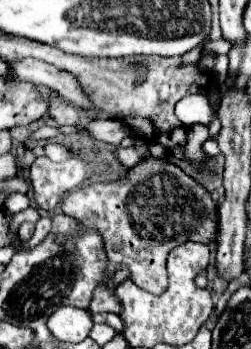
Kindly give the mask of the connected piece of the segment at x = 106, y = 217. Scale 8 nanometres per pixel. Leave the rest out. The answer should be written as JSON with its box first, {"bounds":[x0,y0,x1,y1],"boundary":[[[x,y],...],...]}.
{"bounds":[62,157,218,295],"boundary":[[[146,157],[136,167],[132,167],[124,179],[114,183],[114,189],[112,189],[112,183],[92,183],[70,191],[62,199],[62,211],[74,219],[80,219],[84,225],[96,227],[104,235],[104,249],[108,255],[108,271],[104,279],[108,279],[120,263],[126,263],[132,273],[130,279],[140,289],[146,289],[154,295],[164,293],[168,287],[168,273],[166,273],[168,253],[186,241],[208,243],[214,235],[216,221],[218,221],[216,205],[210,193],[174,163],[164,159],[154,159],[154,157]]]}

